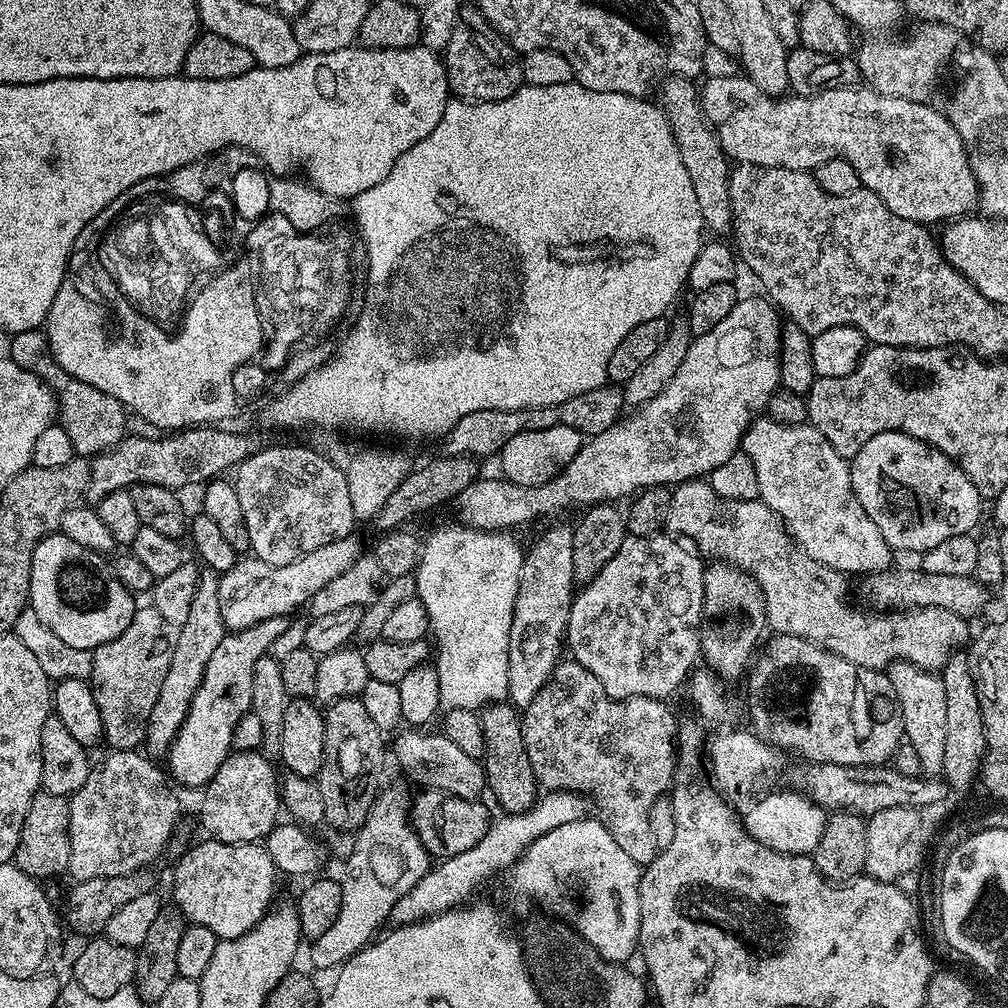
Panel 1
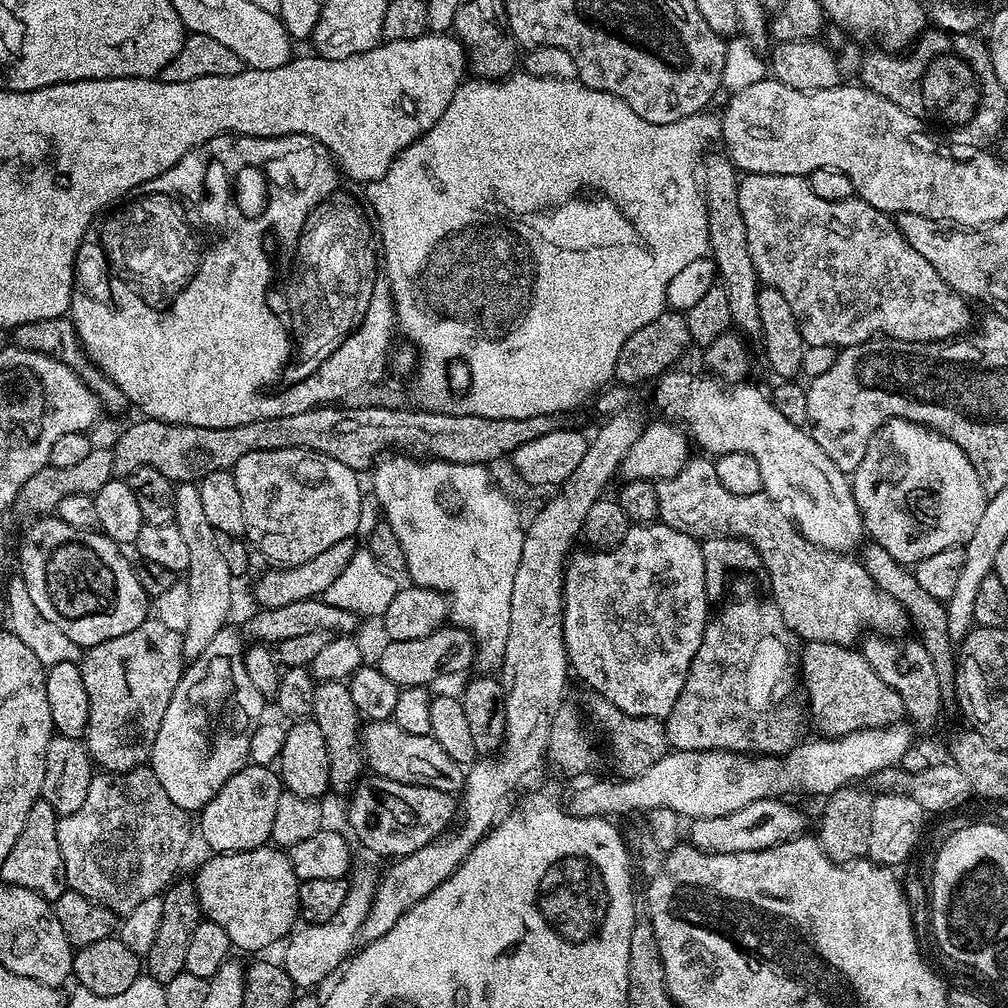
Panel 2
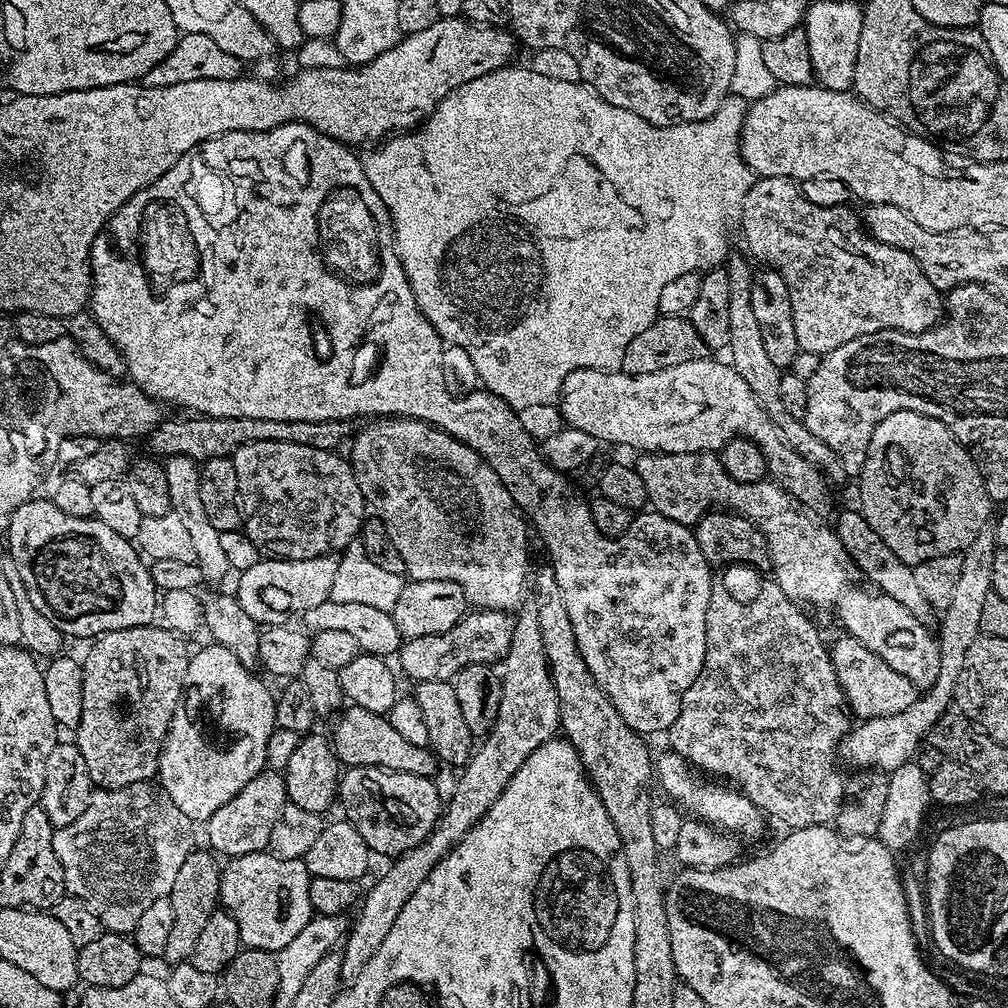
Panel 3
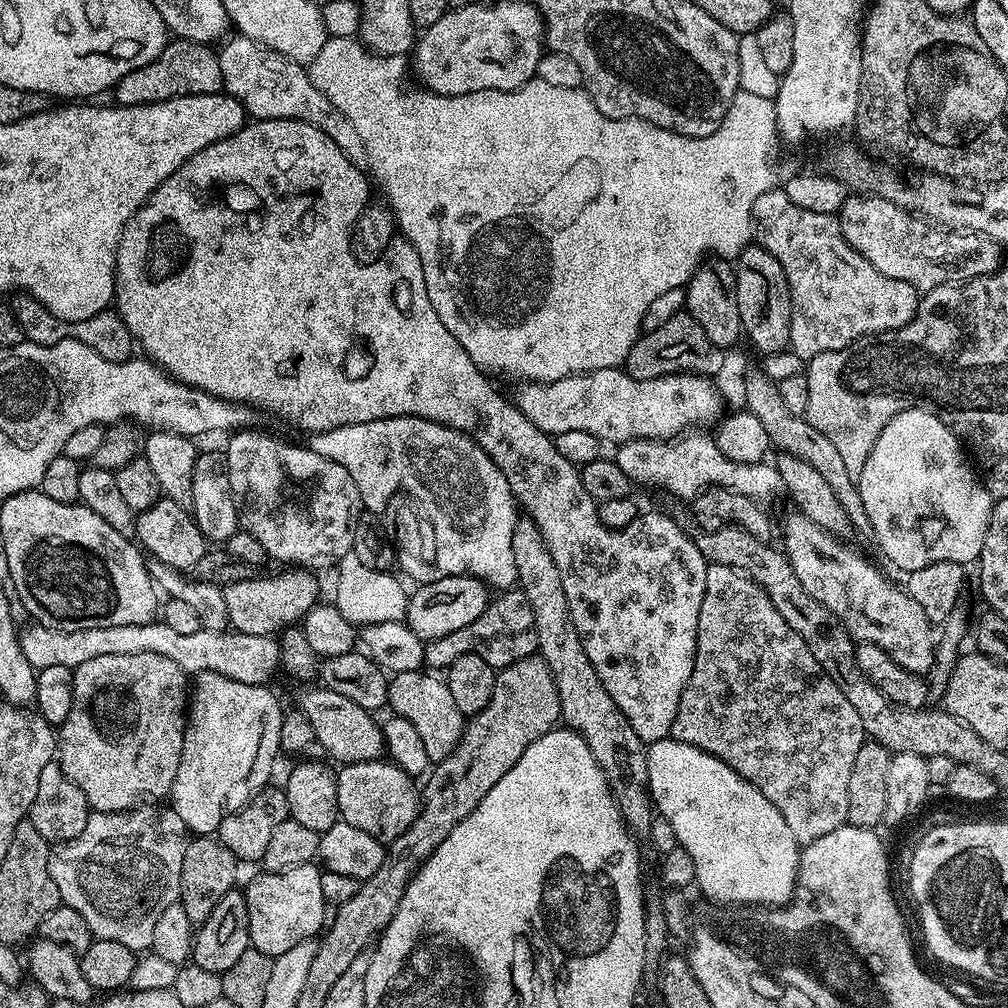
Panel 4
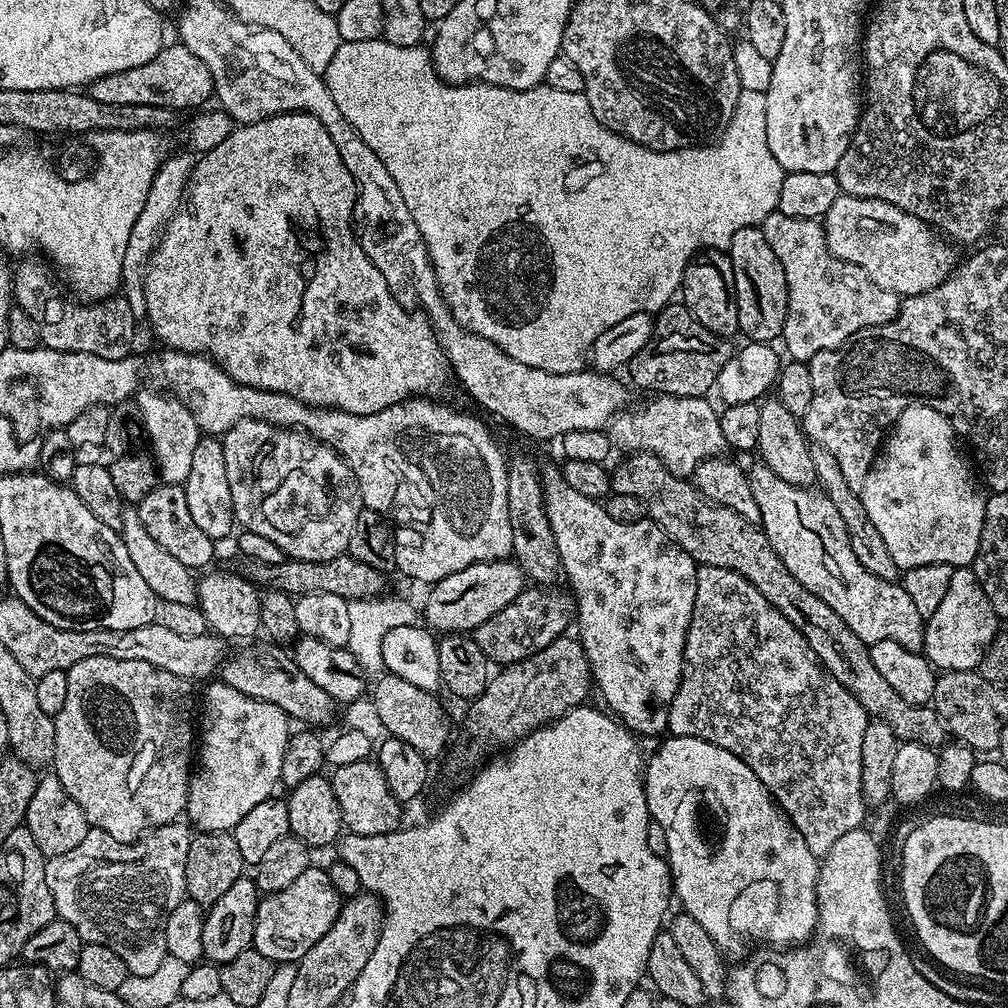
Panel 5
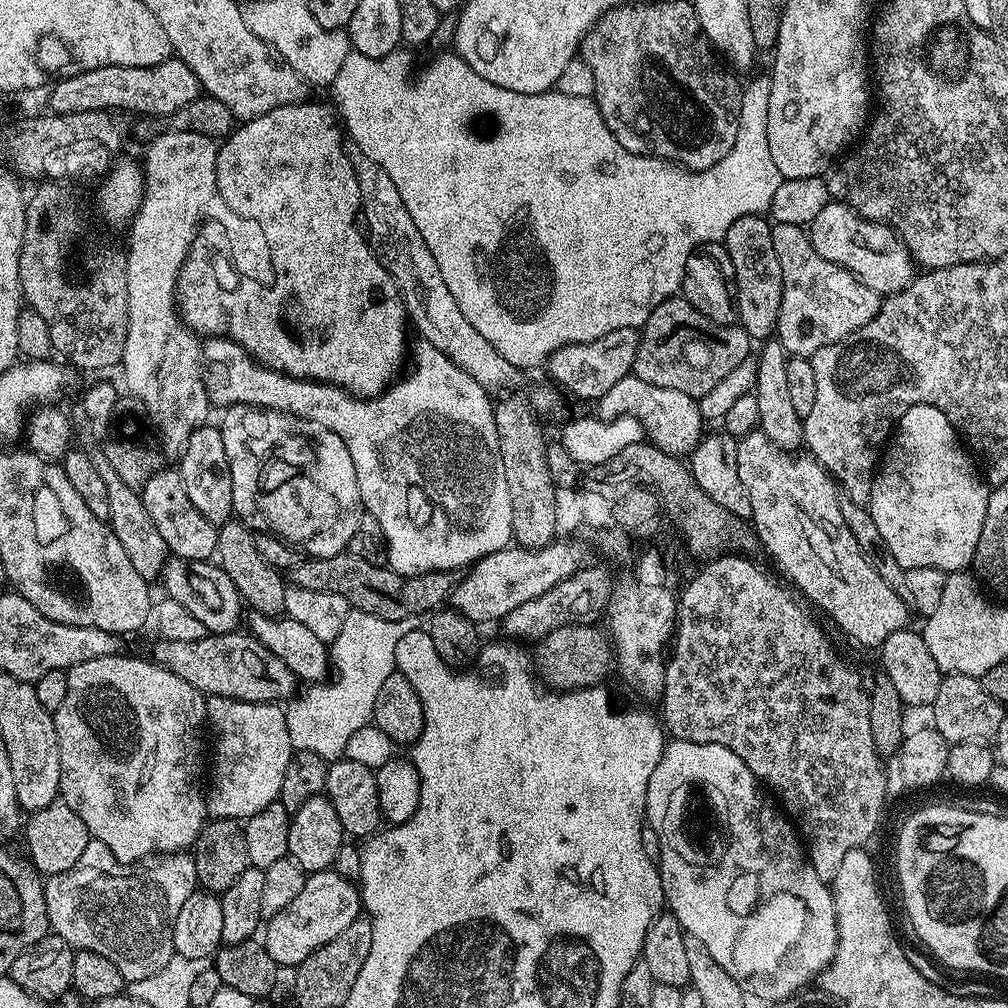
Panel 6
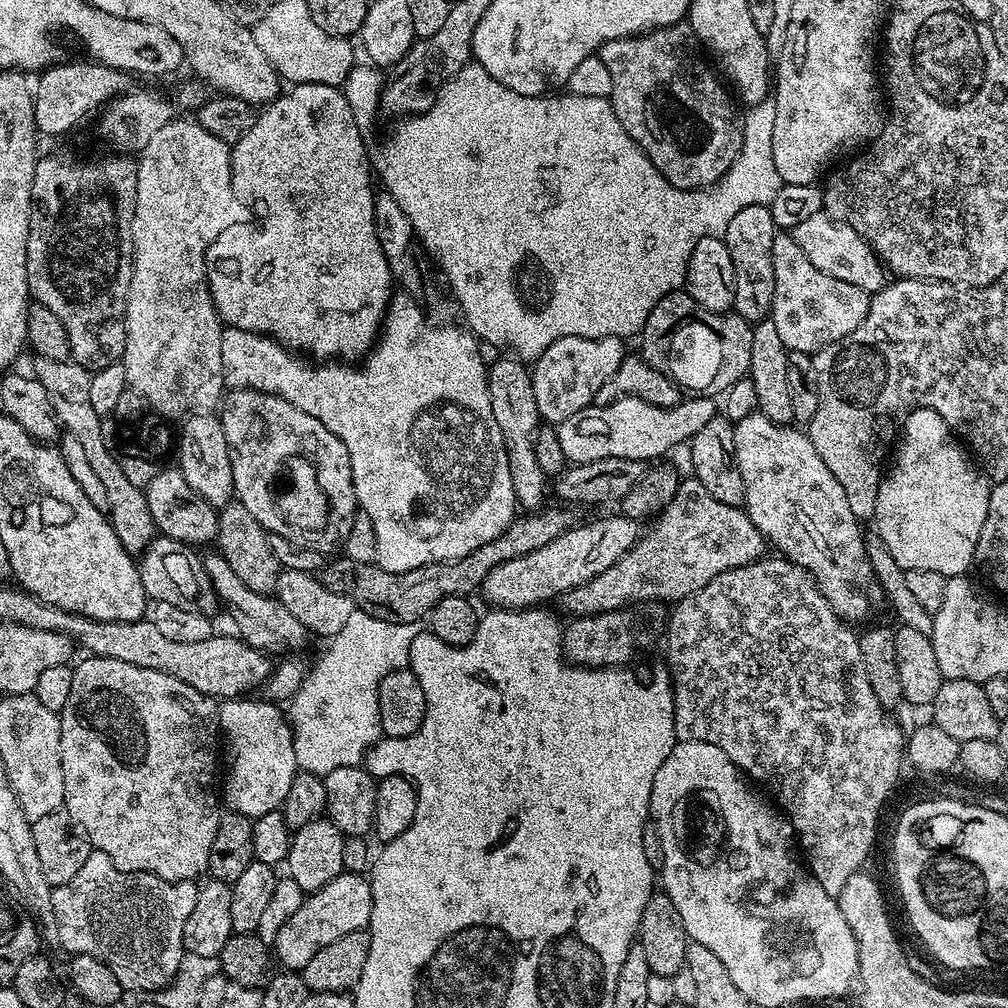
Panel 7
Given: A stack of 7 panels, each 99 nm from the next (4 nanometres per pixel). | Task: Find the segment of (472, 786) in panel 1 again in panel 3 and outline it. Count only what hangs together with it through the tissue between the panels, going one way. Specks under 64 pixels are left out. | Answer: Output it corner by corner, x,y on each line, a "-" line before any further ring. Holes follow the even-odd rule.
348,706
339,713
332,732
330,743
336,751
341,765
359,766
361,768
382,768
385,772
401,772
402,774
418,774
419,776
435,777
438,761
425,745
411,744
394,730
387,715
379,716
370,710
362,710

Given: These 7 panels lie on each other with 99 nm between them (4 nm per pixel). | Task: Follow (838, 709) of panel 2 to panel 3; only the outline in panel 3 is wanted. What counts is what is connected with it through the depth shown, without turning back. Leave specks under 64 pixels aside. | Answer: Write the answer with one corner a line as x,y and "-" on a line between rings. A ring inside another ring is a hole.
840,634
827,651
828,658
832,661
832,673
836,675
836,681
844,693
847,711
853,717
869,720
879,716
902,714
902,710
914,706
918,689
909,680
902,678
896,670
890,670
890,666
886,666
886,662
882,662
876,654
866,650
866,646
858,642
858,638

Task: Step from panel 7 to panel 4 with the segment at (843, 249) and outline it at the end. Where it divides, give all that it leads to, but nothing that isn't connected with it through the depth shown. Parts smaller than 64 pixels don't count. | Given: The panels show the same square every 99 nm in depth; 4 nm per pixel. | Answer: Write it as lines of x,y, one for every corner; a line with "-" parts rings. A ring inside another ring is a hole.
875,194
849,195
848,201
840,207
838,219
848,245
858,250
874,270
888,278
910,282
910,286
921,293
943,284
985,276
1002,263
1001,245
984,233
937,226

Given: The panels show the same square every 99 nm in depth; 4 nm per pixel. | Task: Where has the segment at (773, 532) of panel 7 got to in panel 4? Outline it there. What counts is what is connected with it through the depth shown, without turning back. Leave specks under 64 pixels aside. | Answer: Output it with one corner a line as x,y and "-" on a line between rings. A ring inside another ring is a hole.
798,511
791,515
784,520
782,551
788,557
798,582
802,582
802,590
828,607
857,641
886,650
886,654
906,670
931,673
937,641
934,636
932,640
934,626
926,614
922,614
918,602
914,602
901,585
899,588
891,584
866,557
859,556
841,537
830,535

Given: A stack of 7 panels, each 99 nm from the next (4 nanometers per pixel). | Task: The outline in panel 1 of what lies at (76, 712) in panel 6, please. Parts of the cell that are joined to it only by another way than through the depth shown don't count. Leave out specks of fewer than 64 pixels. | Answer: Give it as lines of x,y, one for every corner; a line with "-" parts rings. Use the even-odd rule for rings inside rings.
140,606
137,612
140,616
134,614
136,624
130,622
118,638
93,651
90,683
102,714
103,743
112,750
136,750
145,743
150,710
158,702
158,690
162,690
166,670
170,670
170,658
174,658
172,632
168,632
171,623
164,624
166,618
160,620
162,614
156,616
156,608
146,612

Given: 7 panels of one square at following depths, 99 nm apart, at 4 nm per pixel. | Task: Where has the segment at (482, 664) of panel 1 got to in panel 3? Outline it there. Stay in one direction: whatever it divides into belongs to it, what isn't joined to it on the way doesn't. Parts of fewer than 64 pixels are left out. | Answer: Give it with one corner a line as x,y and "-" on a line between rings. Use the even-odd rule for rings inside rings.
388,418
371,424
374,425
362,429
361,432
359,429
351,441
350,463
352,473
362,490
365,505
369,509
375,510
381,522
386,526
386,530
390,530
390,538
394,542
394,546
398,546
398,554
402,554
405,573
414,580
458,582
458,586
462,586
464,591
465,601
476,610
498,610
499,612
511,613
513,610
519,609
522,604
520,599
524,596
524,583
527,580
529,583
530,580
530,572
528,576
528,532
530,536
530,528
525,517
518,511
516,503
510,498
506,486
502,486
498,474
494,474
492,467
475,450
467,448
460,440
454,439
446,432
441,432
440,429
432,427
431,424
423,424
420,420
407,418

